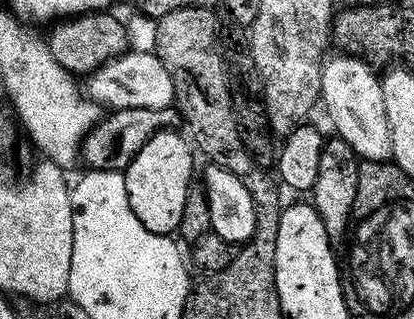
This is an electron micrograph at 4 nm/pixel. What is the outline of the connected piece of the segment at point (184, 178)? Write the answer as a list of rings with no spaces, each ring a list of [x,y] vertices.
[[[174,128],[156,132],[156,136],[152,136],[152,140],[148,140],[140,152],[136,152],[124,171],[132,212],[153,234],[173,235],[184,216],[184,208],[191,201],[190,177],[194,174],[195,151],[178,132]]]

